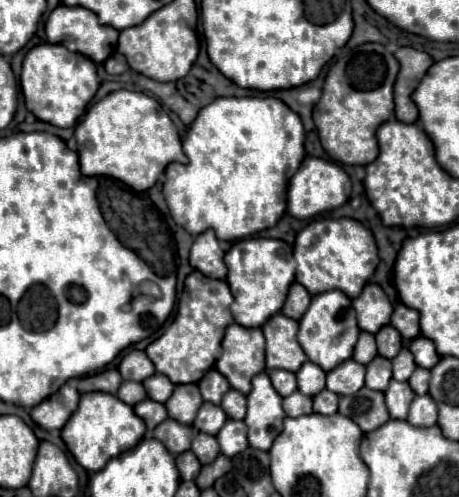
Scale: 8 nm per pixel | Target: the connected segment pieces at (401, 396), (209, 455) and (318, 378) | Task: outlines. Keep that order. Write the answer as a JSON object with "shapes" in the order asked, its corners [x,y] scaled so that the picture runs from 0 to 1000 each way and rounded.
{"shapes":[[[[847,769],[847,781],[839,785],[839,813],[847,821],[852,841],[869,841],[882,845],[891,833],[891,817],[904,801],[904,789],[895,785],[895,777],[887,769]]],[[[434,869],[434,873],[425,877],[425,885],[420,885],[416,909],[434,922],[438,934],[455,934],[455,930],[464,930],[464,926],[473,922],[473,913],[477,913],[477,889],[473,889],[468,877]]],[[[669,724],[647,748],[647,781],[669,797],[695,793],[708,781],[708,748]]]]}

